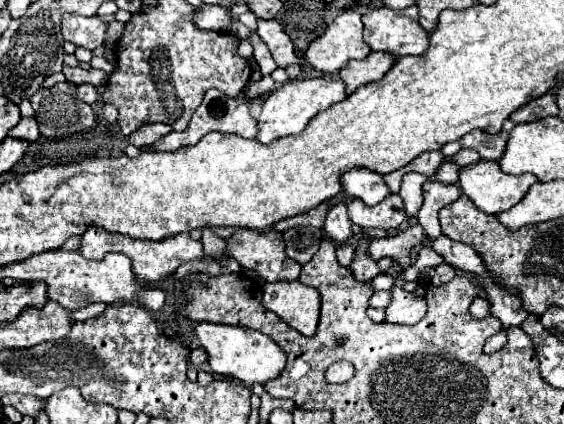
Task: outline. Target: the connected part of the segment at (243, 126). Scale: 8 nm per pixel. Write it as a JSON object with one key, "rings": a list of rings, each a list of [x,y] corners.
{"rings":[[[210,89],[210,91],[206,91],[198,111],[192,115],[186,131],[182,131],[182,133],[170,131],[166,137],[158,139],[156,143],[152,143],[152,145],[148,145],[144,149],[174,151],[174,149],[186,147],[186,145],[196,145],[210,131],[218,131],[218,133],[226,133],[226,135],[238,135],[238,137],[244,137],[244,139],[254,139],[256,137],[256,121],[254,121],[252,113],[250,113],[250,105],[242,103],[242,101],[236,101],[236,99],[230,99],[230,97],[226,99],[224,95],[220,95],[218,89]]]}

